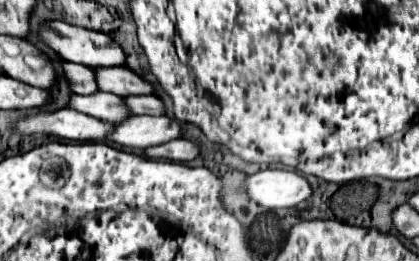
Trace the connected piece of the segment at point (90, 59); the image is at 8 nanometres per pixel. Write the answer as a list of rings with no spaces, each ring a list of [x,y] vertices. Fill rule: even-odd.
[[[51,21],[41,27],[43,41],[65,61],[89,67],[123,67],[125,51],[103,31]]]

